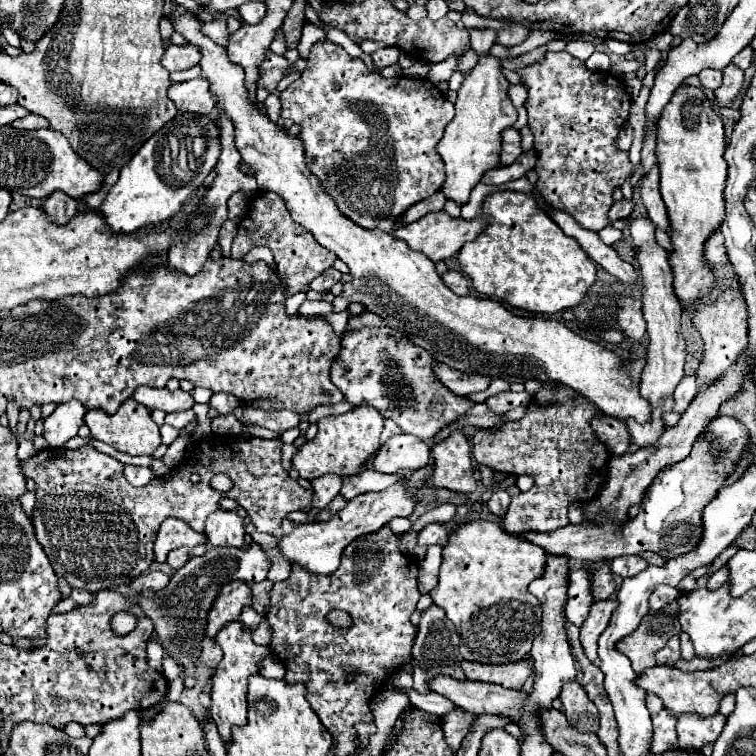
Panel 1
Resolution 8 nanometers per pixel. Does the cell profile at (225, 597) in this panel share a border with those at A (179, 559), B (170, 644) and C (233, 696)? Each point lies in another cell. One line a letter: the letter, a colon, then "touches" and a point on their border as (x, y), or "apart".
A: apart
B: touches (216, 598)
C: touches (225, 624)

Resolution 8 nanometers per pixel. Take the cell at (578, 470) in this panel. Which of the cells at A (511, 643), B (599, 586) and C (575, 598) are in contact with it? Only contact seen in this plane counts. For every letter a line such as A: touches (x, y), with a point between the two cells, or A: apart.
A: touches (510, 531)
B: apart
C: apart

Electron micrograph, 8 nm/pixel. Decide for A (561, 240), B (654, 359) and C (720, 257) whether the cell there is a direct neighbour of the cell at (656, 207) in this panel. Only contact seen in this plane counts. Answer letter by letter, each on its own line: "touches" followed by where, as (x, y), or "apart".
A: apart
B: touches (651, 221)
C: apart

